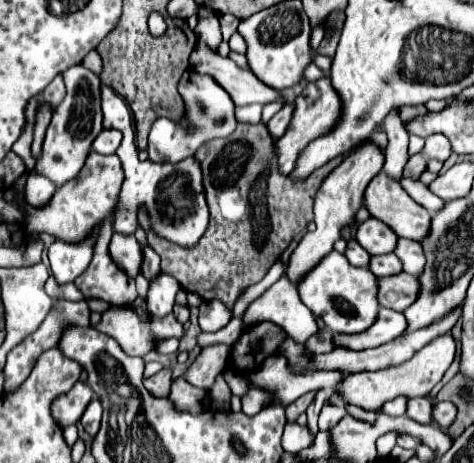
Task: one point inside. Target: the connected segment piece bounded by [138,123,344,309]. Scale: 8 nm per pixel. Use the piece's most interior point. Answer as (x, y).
(233, 254)

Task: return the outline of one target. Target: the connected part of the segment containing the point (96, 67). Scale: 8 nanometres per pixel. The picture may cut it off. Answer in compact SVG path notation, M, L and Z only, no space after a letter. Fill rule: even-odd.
M94 49L94 51L90 51L88 55L86 55L86 59L82 61L82 65L86 67L86 69L90 69L90 71L94 71L96 75L102 71L102 61L100 61L100 53Z

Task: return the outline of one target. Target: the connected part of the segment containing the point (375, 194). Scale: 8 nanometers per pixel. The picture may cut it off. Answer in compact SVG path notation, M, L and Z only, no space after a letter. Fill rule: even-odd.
M380 171L366 187L364 191L364 207L368 209L370 217L386 223L390 229L394 229L394 233L398 237L406 237L406 239L414 239L420 241L428 235L430 229L430 213L418 205L414 199L410 199L410 195L400 187L400 183L392 177L388 177L384 171Z

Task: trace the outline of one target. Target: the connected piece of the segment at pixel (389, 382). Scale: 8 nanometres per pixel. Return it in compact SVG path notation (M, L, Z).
M450 333L446 335L440 335L436 339L432 339L428 345L424 345L418 355L410 357L406 363L400 363L400 365L392 365L392 367L384 367L380 371L374 371L374 373L354 373L354 375L344 375L344 381L340 383L340 389L338 389L338 395L334 393L330 403L334 405L358 405L366 411L376 411L390 399L402 395L402 397L426 397L432 387L444 377L446 369L450 367L450 363L454 361L456 357L456 341Z

